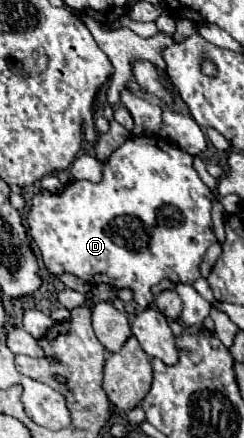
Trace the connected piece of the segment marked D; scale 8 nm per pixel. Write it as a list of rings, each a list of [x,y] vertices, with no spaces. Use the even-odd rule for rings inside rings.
[[[131,137],[127,139],[105,163],[103,163],[103,181],[99,183],[91,183],[91,181],[73,181],[69,183],[61,193],[55,195],[35,195],[31,201],[31,211],[27,215],[27,229],[29,229],[29,237],[35,241],[41,259],[47,267],[47,271],[51,275],[75,275],[87,283],[105,283],[111,285],[115,289],[125,289],[129,287],[133,291],[133,301],[141,307],[149,307],[151,305],[151,287],[157,285],[163,279],[169,279],[173,283],[195,283],[201,273],[199,273],[199,265],[205,257],[205,251],[209,249],[209,245],[215,241],[213,235],[213,225],[211,225],[211,189],[201,181],[201,177],[197,175],[197,171],[193,169],[193,155],[183,153],[179,147],[171,145],[169,141],[161,139],[161,137]]]

